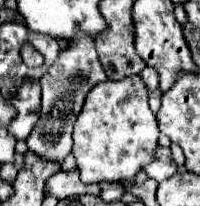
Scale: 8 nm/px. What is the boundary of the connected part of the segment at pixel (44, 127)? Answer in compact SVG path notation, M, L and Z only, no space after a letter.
M81 33L81 35L73 35L73 39L67 39L67 47L63 51L59 51L59 57L55 59L55 63L47 69L47 73L41 79L43 111L41 111L41 119L37 121L35 129L31 131L31 135L27 139L29 149L35 151L43 159L61 163L71 153L73 125L77 121L77 115L83 107L87 93L105 79L107 79L107 75L97 59L93 35Z

